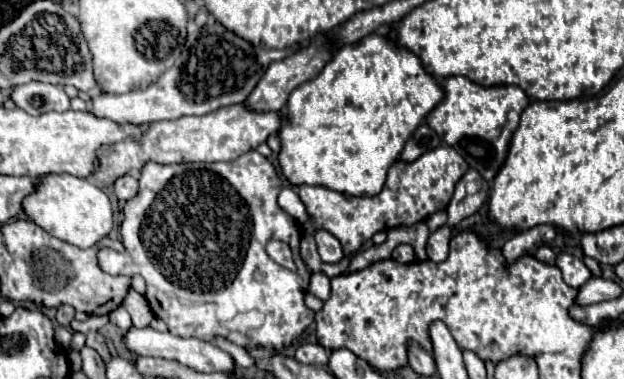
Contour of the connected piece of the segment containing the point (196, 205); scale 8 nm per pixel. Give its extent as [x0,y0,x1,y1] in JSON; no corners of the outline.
[101,150,315,352]

